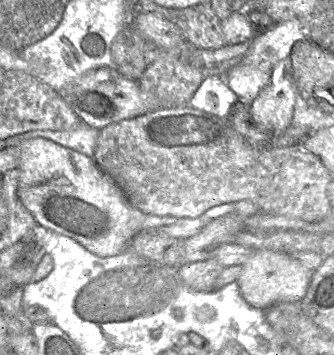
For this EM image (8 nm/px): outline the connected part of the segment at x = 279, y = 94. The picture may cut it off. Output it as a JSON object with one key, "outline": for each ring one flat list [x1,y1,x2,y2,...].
{"outline":[[287,57,272,68,267,85,250,103,254,123,271,134,284,132,291,124,299,95,291,78,291,62]]}

